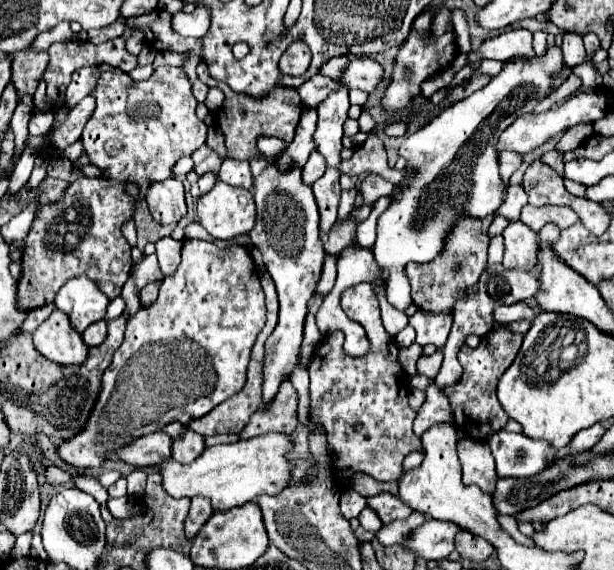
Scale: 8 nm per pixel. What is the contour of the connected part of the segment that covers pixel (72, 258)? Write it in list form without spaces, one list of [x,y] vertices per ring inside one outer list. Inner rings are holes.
[[[157,67],[147,81],[133,81],[129,73],[121,69],[105,71],[99,77],[93,95],[97,107],[83,129],[81,141],[85,145],[85,153],[90,163],[99,167],[104,177],[79,177],[65,189],[59,201],[43,205],[35,215],[31,231],[25,237],[25,249],[21,257],[21,279],[17,283],[17,307],[25,311],[51,303],[57,295],[57,289],[61,289],[61,285],[65,285],[69,277],[79,275],[87,275],[89,279],[93,279],[109,299],[119,297],[133,265],[131,245],[127,245],[127,239],[121,233],[121,225],[129,217],[133,217],[135,203],[145,197],[145,189],[151,185],[151,181],[163,181],[173,177],[171,167],[175,165],[175,161],[183,155],[191,155],[205,143],[207,137],[207,127],[201,119],[195,117],[197,101],[193,99],[189,79],[185,77],[181,67]],[[123,181],[137,181],[141,185],[139,199],[125,195]]]

